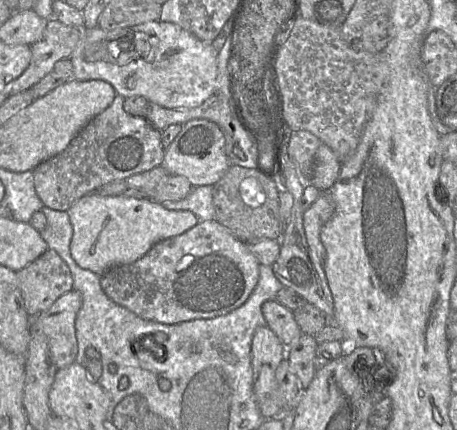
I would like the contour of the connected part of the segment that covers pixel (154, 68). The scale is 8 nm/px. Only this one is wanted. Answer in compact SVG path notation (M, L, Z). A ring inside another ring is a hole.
M157 20L113 30L103 30L99 26L93 29L83 29L82 38L71 54L70 60L74 70L73 79L81 81L103 80L110 83L116 93L124 98L143 96L149 102L162 107L177 109L198 107L210 96L217 93L217 57L218 53L212 44L199 40L177 24ZM143 33L149 36L150 48L145 56L140 57L134 41L138 41L137 36L142 36ZM120 43L130 43L132 50L128 49L127 53L120 54Z

